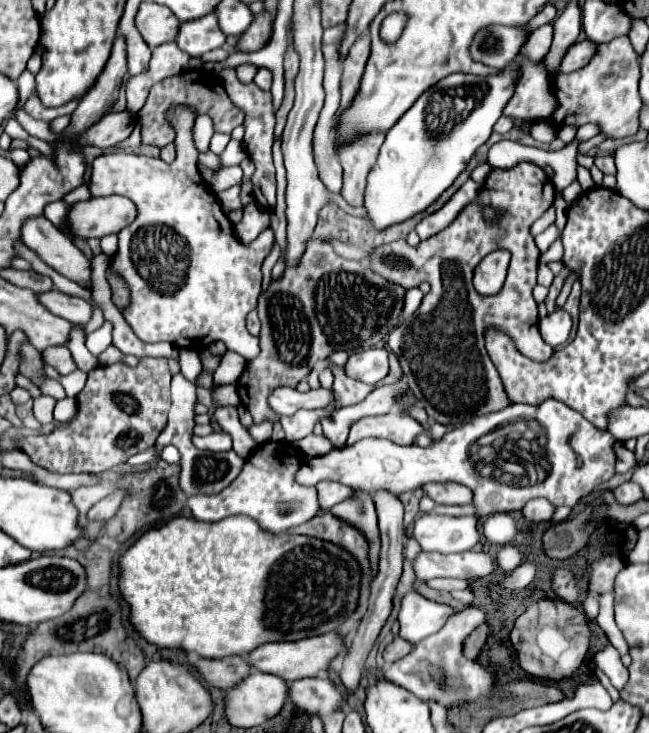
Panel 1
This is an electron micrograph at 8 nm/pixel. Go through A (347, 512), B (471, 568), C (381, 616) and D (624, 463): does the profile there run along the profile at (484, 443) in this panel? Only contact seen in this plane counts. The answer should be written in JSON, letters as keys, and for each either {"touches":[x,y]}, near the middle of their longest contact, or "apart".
{"A":{"touches":[363,492]},"B":"apart","C":{"touches":[387,492]},"D":{"touches":[616,457]}}

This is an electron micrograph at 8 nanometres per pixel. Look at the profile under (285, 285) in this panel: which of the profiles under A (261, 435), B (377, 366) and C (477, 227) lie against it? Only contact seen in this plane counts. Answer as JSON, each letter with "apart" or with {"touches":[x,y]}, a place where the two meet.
{"A":{"touches":[263,421]},"B":{"touches":[366,348]},"C":{"touches":[380,274]}}

